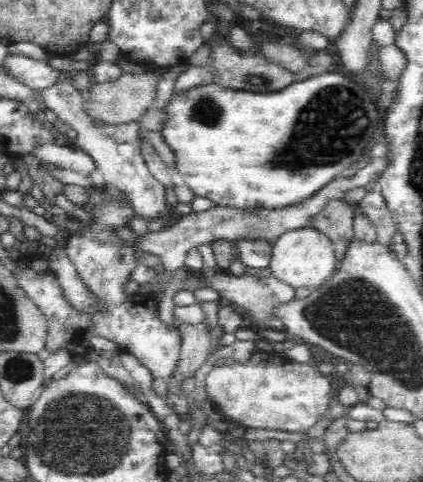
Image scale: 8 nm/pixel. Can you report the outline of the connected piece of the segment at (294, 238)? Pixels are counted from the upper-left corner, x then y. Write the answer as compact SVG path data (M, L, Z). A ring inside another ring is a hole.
M303 227L288 230L274 242L268 270L271 270L274 278L289 285L293 290L307 288L313 292L335 276L338 264L339 261L329 237L311 227Z

